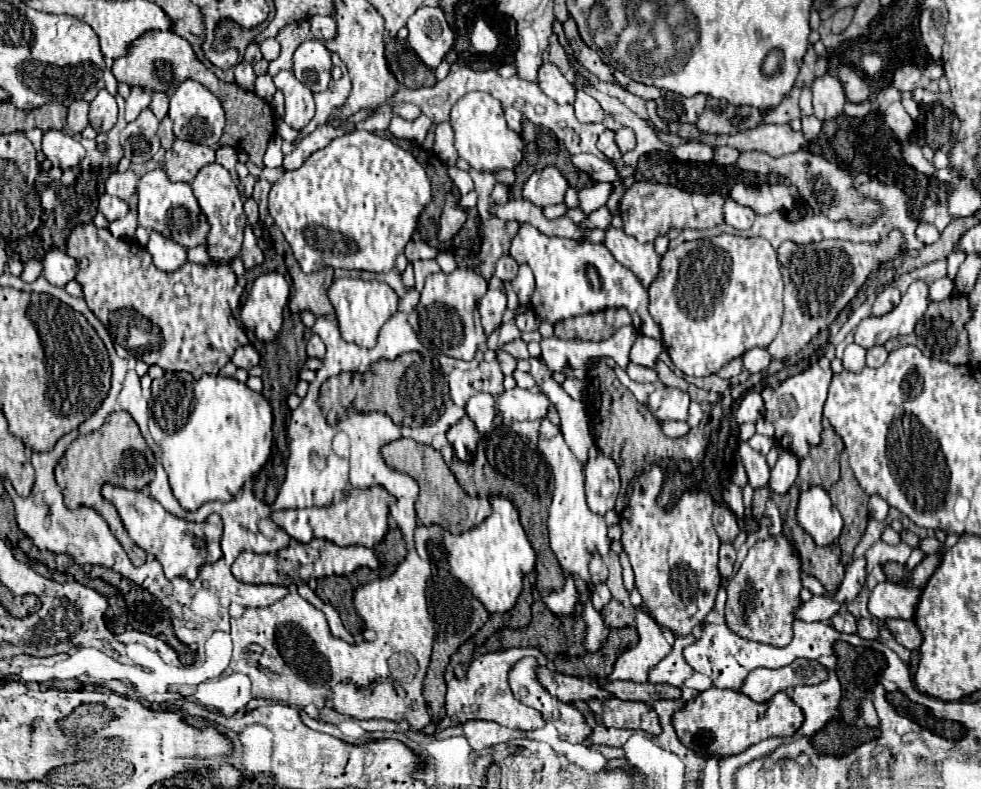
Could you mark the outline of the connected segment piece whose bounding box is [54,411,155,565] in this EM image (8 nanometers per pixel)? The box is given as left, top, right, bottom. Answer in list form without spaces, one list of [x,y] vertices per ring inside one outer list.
[[[113,411],[105,419],[101,429],[87,433],[87,435],[79,435],[67,447],[65,455],[59,460],[54,470],[57,485],[61,487],[61,493],[64,496],[65,505],[69,509],[81,506],[95,509],[109,523],[113,535],[119,539],[119,543],[127,551],[133,565],[143,565],[147,553],[129,539],[129,535],[125,533],[125,527],[123,527],[119,515],[115,513],[113,505],[107,499],[103,499],[101,485],[111,483],[111,485],[119,485],[125,489],[143,489],[145,485],[149,485],[149,481],[153,481],[153,473],[155,473],[153,463],[155,463],[153,451],[145,443],[137,423],[129,417],[129,413]]]

